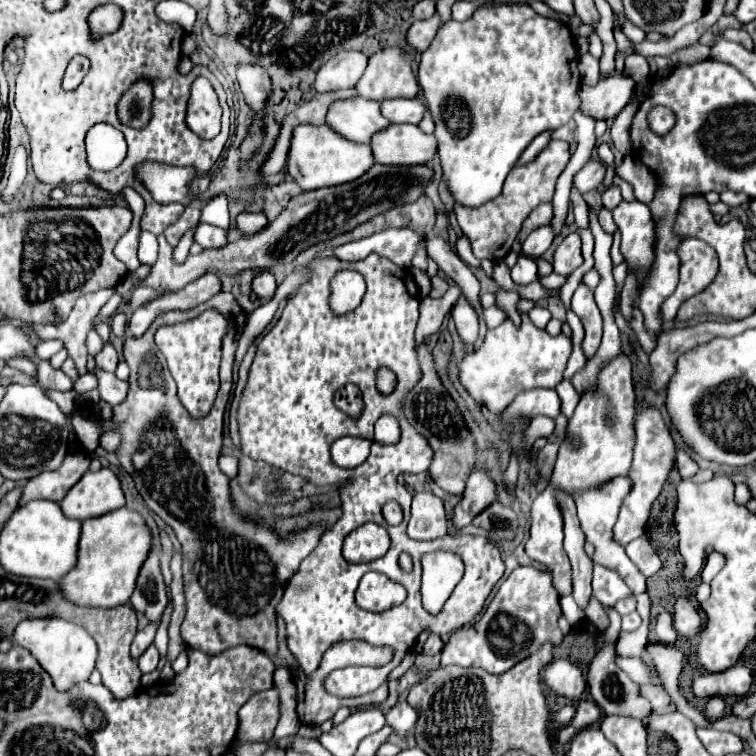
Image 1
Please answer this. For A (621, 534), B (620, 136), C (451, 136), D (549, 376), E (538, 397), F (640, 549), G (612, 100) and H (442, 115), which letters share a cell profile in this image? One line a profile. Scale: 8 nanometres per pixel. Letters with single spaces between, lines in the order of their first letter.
A
B
C H
D
E
F
G

